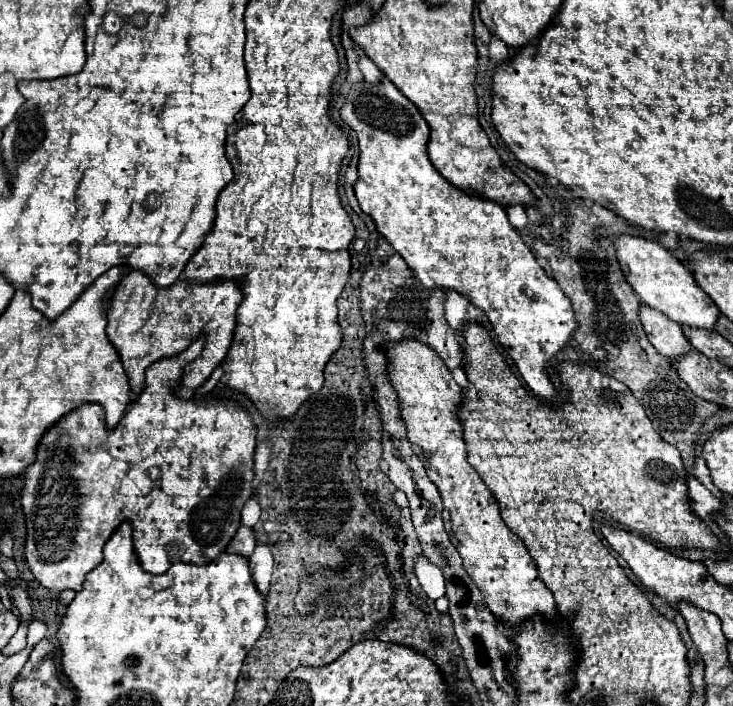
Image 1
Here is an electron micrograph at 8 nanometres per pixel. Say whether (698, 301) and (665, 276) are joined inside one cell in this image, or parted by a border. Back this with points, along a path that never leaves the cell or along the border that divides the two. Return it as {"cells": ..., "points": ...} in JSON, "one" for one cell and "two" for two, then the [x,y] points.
{"cells":"one","points":[[690,306],[676,284]]}

